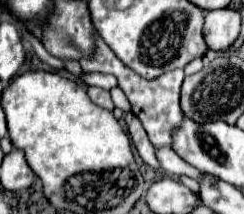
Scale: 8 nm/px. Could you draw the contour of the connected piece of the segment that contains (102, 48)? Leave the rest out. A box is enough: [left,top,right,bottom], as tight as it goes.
[81,36,185,148]

